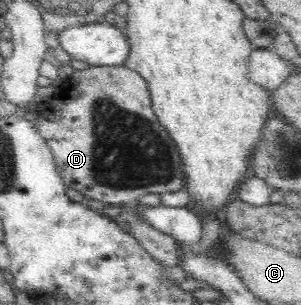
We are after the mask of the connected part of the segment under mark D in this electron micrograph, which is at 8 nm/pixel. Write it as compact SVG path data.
M124 64L115 66L90 66L87 68L74 70L64 83L56 88L56 98L47 102L38 102L31 107L34 113L34 119L30 119L30 123L37 129L39 136L46 142L47 147L52 152L52 159L58 175L62 178L64 186L68 190L80 193L87 202L100 201L103 204L127 206L137 202L137 199L148 194L163 194L165 192L176 192L180 189L184 190L184 180L182 180L181 163L179 163L179 155L177 155L177 147L173 139L168 135L165 127L158 121L153 107L151 106L151 93L147 81L135 71L132 71Z

